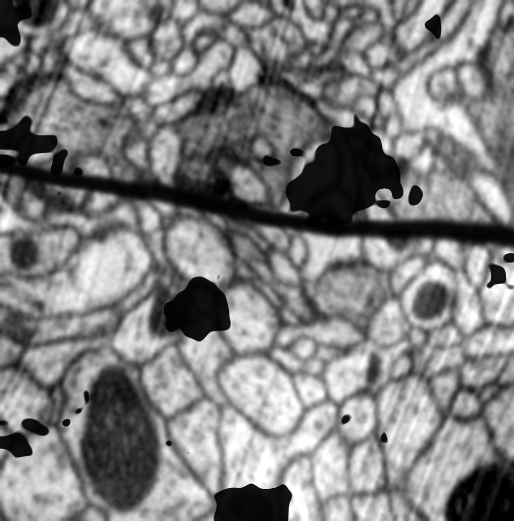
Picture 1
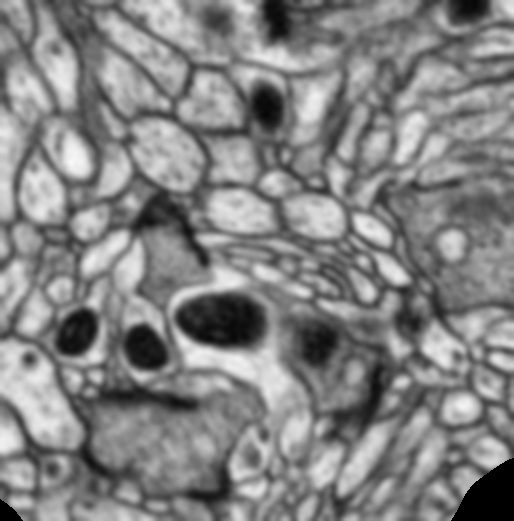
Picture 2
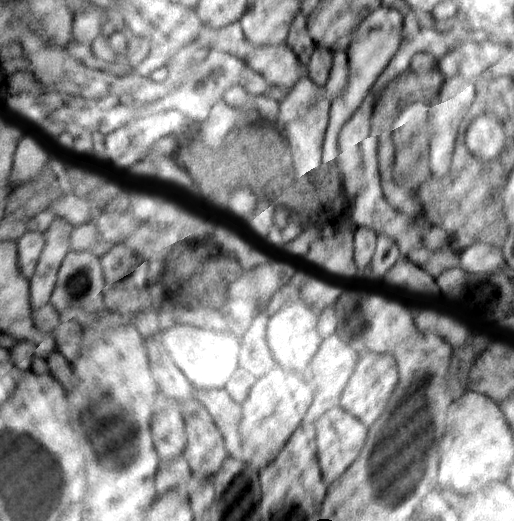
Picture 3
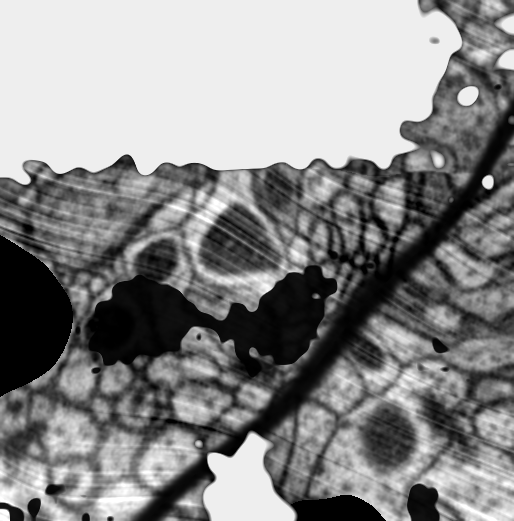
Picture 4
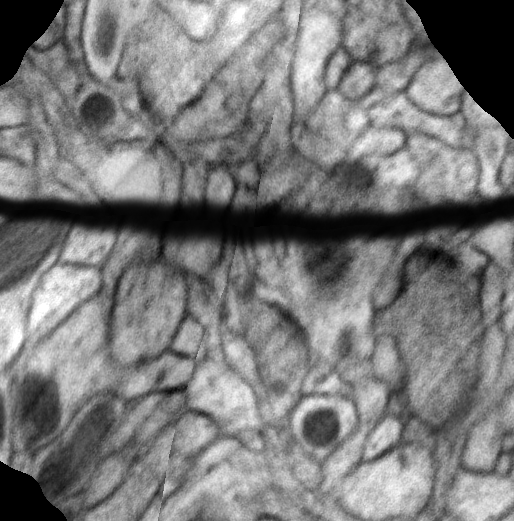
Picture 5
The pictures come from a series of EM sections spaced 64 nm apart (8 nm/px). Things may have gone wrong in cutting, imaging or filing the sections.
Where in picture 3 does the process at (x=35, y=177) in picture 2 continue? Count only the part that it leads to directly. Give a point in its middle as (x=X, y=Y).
(x=111, y=406)

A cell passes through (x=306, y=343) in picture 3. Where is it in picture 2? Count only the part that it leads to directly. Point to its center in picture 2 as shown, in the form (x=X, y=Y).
(x=239, y=210)

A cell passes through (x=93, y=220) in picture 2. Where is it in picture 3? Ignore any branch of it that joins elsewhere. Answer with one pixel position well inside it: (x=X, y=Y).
(x=209, y=358)

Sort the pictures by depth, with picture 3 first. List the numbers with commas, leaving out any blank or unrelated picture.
3, 5, 1, 4, 2

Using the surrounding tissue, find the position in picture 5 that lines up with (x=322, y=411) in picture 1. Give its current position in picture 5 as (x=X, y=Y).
(x=178, y=367)

